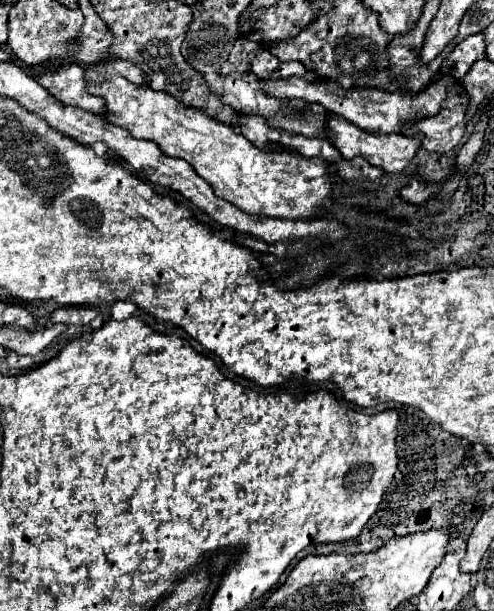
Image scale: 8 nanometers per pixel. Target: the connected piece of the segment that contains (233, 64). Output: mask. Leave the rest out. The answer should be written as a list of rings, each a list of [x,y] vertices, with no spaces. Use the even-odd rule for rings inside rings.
[[[237,39],[229,59],[221,65],[219,73],[229,75],[229,73],[245,73],[245,71],[251,71],[261,81],[283,79],[283,77],[291,77],[291,75],[305,79],[305,75],[309,73],[303,67],[303,63],[299,63],[299,61],[281,63],[275,55],[271,55],[259,43],[249,41],[249,39]]]

